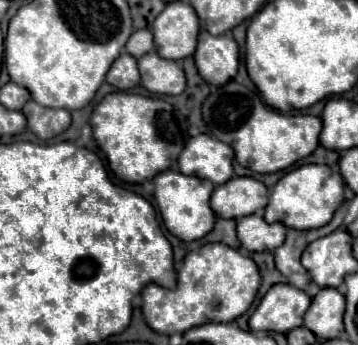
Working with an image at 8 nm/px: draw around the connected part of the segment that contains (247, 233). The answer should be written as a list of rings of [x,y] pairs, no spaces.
[[[251,214],[247,218],[237,220],[237,236],[243,248],[249,252],[273,252],[285,242],[287,228],[281,222],[267,224],[263,216]]]

